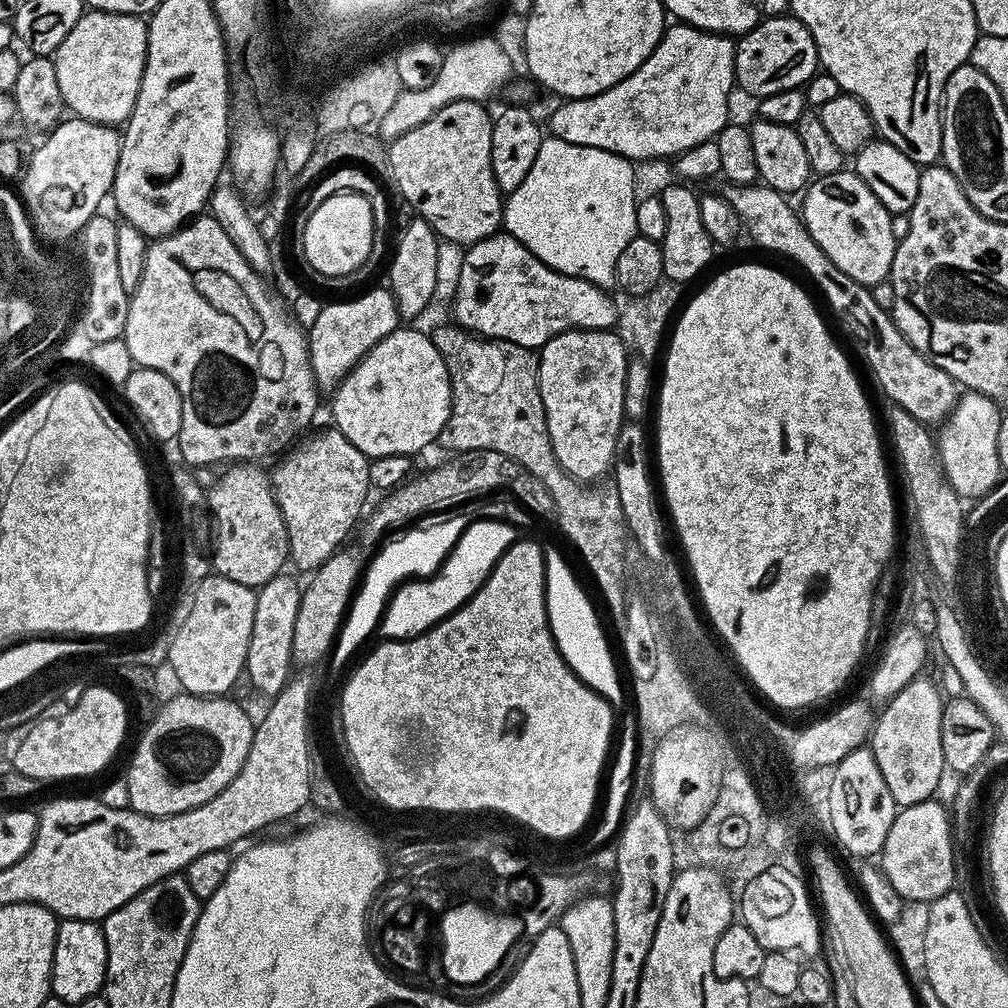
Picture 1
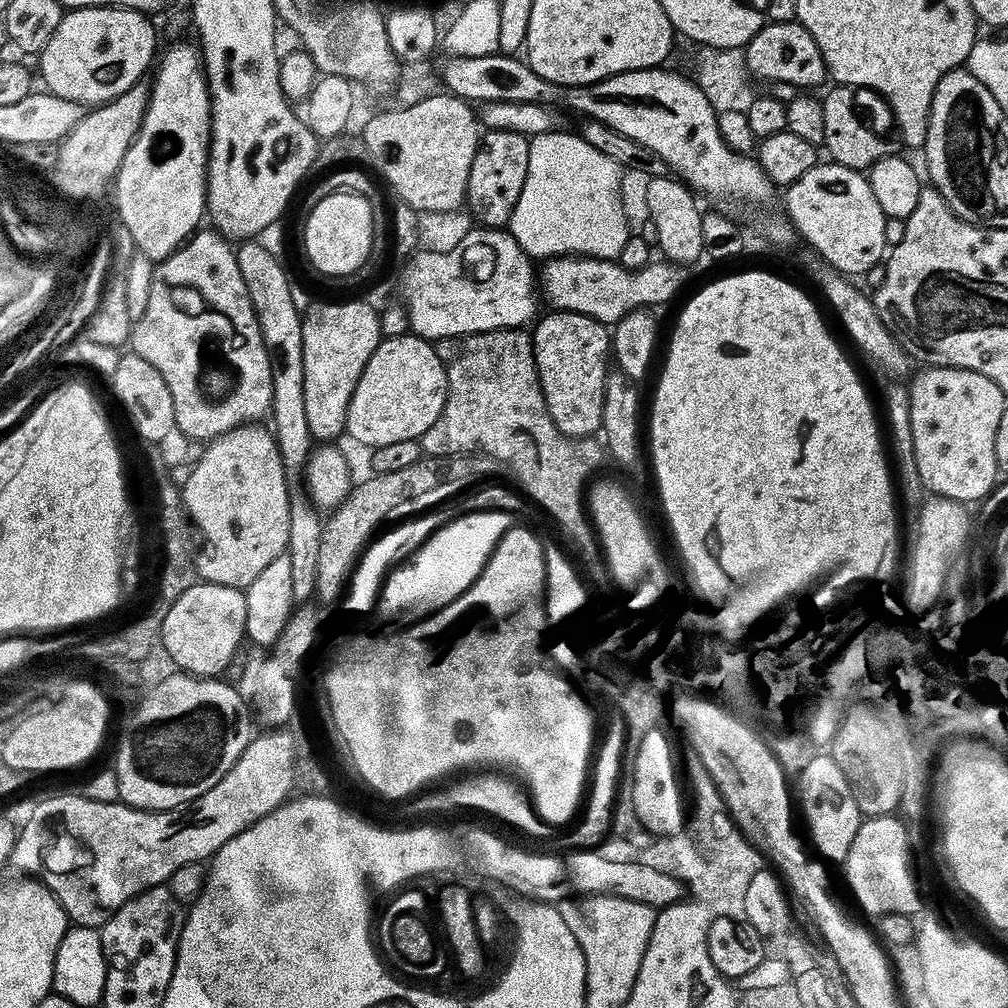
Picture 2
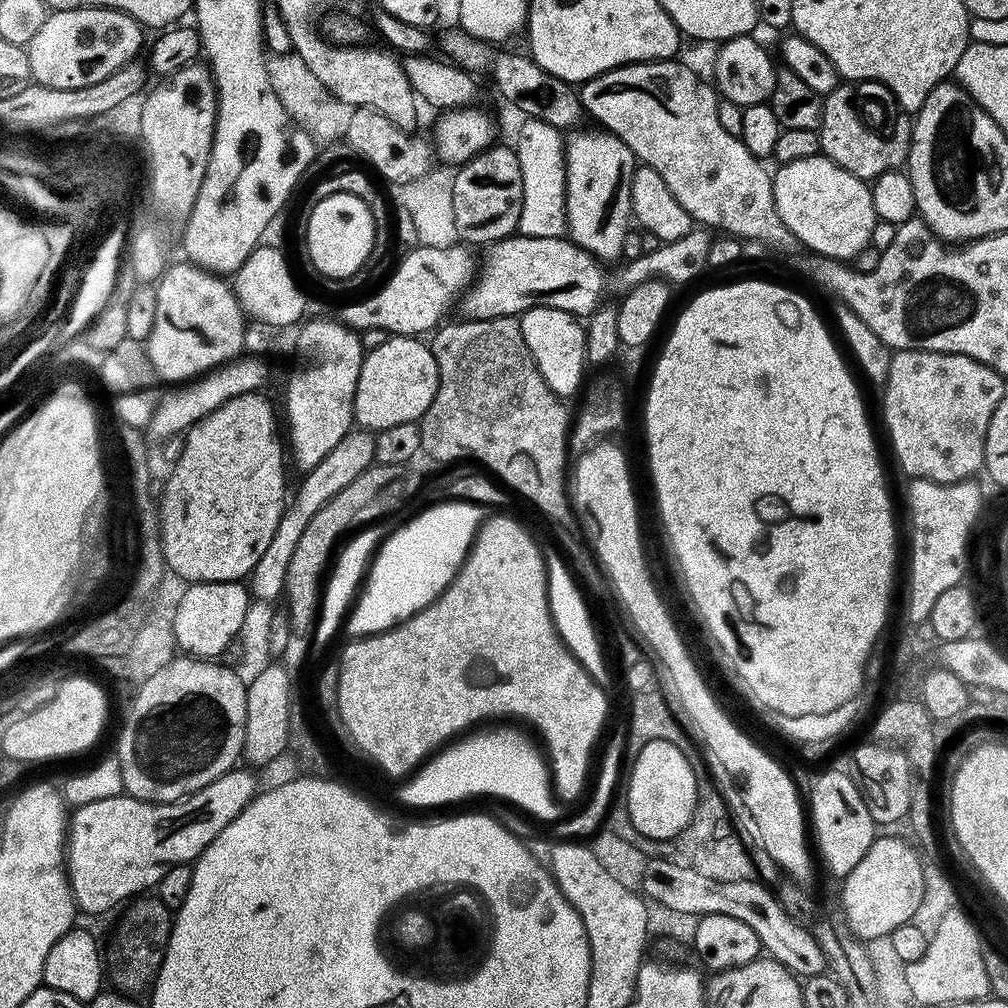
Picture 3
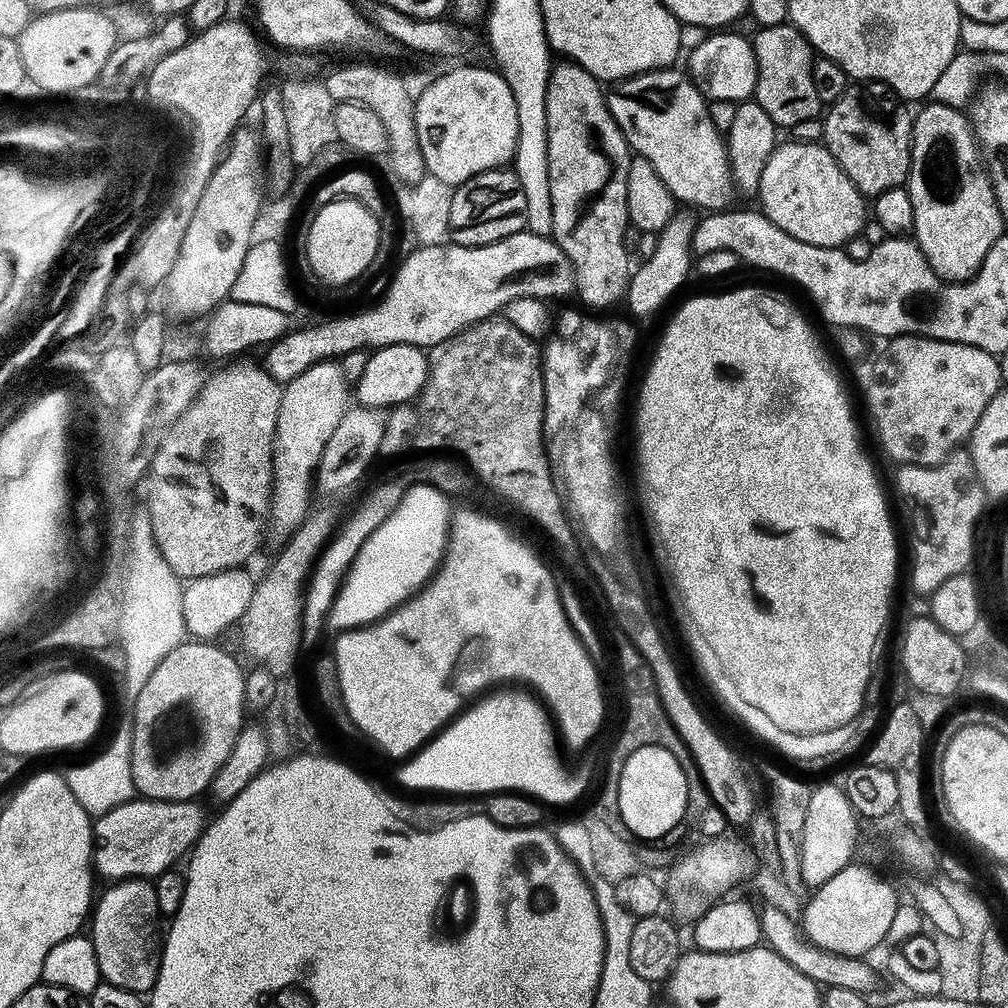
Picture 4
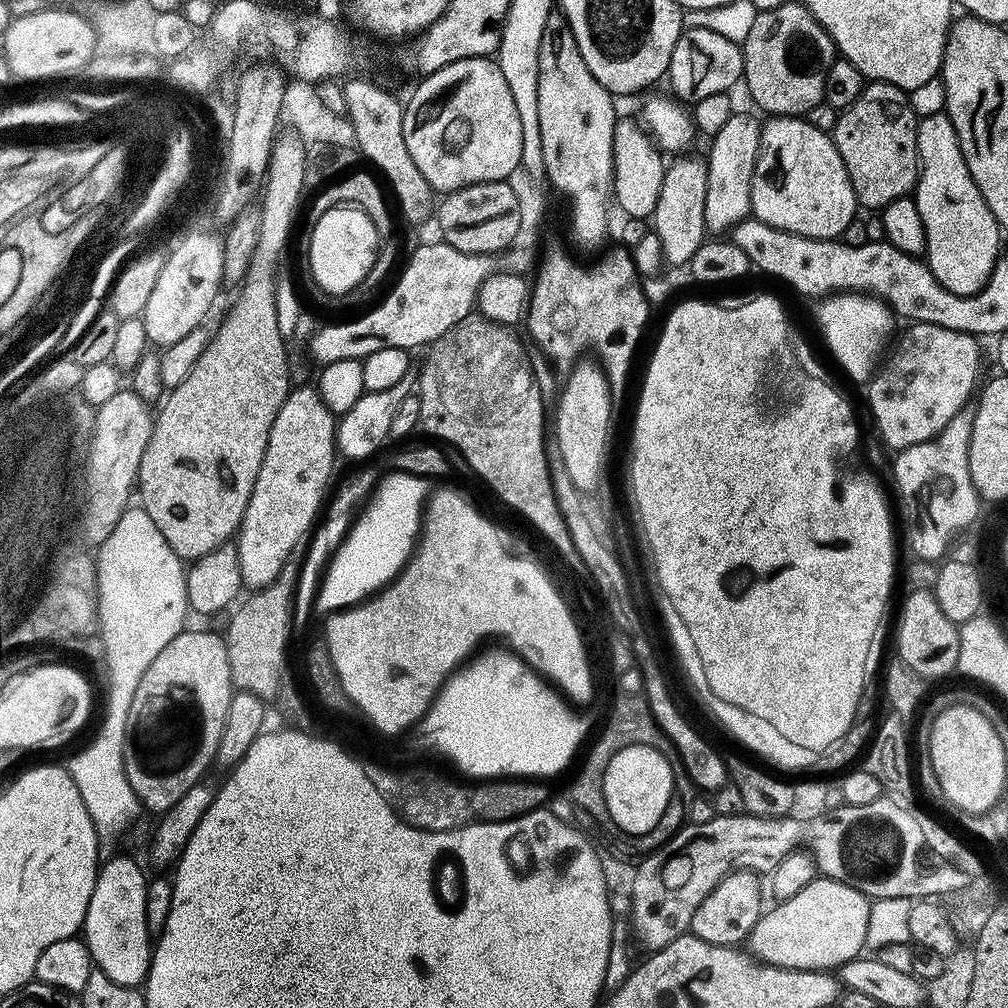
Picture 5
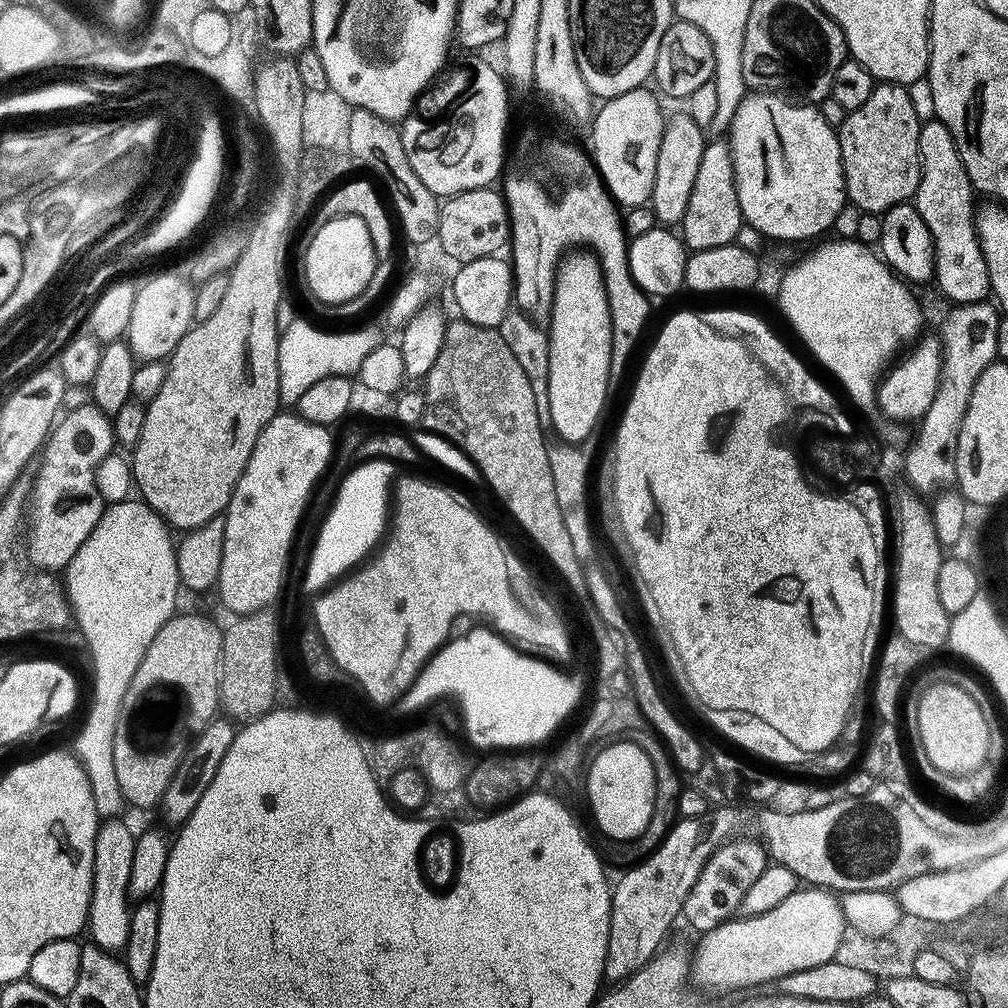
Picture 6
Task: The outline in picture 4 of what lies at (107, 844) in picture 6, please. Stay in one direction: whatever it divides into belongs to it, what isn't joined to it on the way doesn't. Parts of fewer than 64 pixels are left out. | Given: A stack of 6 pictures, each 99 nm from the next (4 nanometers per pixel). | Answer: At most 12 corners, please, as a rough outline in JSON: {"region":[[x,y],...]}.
{"region":[[145,877],[115,881],[88,934],[101,979],[146,994],[156,984],[144,930]]}

